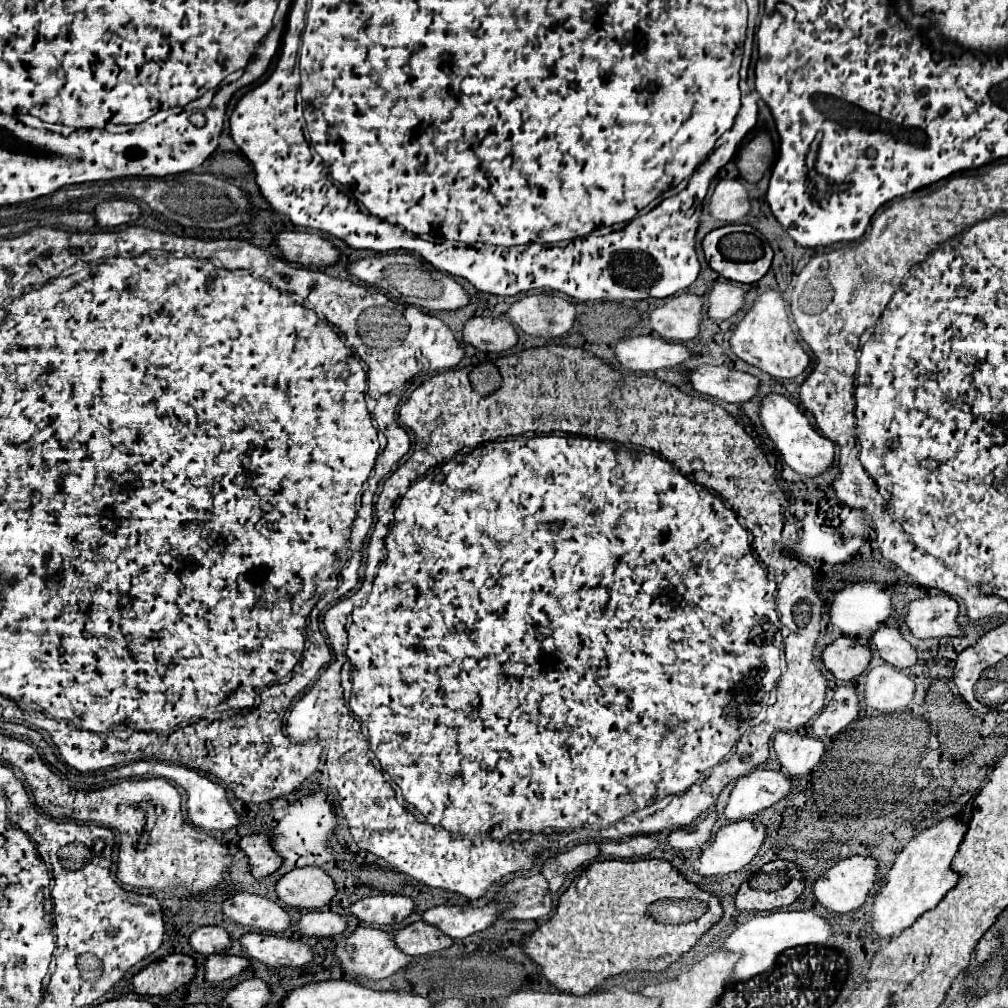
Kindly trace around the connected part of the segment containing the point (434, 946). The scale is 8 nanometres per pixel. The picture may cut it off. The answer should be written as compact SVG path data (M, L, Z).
M416 921L400 931L394 933L396 945L412 957L420 957L426 953L442 951L454 943L452 937L444 935L438 927L426 923L426 921Z

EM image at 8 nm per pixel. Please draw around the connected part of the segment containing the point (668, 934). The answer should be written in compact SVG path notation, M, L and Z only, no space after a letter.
M608 859L608 861L594 861L574 883L570 889L560 897L556 915L538 927L526 941L524 953L538 963L542 975L556 985L564 993L572 995L588 995L598 989L608 977L616 977L620 973L630 971L646 971L646 973L660 973L676 963L684 953L688 953L700 937L722 919L722 905L720 901L708 893L710 911L694 921L682 925L662 925L650 917L648 905L660 899L684 899L696 897L700 889L686 881L668 861L662 859L636 859L636 861L622 861L622 859Z

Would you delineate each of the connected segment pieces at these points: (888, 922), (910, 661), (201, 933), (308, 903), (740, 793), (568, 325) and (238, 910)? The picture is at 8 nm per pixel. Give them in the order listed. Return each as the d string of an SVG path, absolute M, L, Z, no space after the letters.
M946 817L944 823L936 823L934 829L926 829L918 833L910 841L910 847L904 847L894 867L890 869L886 883L882 885L880 893L874 897L872 927L878 935L902 933L914 923L914 919L934 909L940 903L940 899L956 885L958 875L952 871L950 863L966 835L966 829L968 825L958 817Z
M882 627L878 633L872 635L872 643L882 659L898 669L906 669L916 665L916 649L902 637L896 627Z
M200 927L192 933L190 945L196 953L214 955L214 953L226 953L232 947L232 941L224 927Z
M300 867L278 881L276 893L290 907L322 909L334 899L336 885L324 869Z
M756 769L750 775L744 775L736 781L736 787L732 789L730 801L724 809L724 815L730 821L746 819L786 799L792 791L794 791L794 785L790 777L778 771Z
M536 293L514 303L508 317L524 333L552 339L572 329L576 307L558 295Z
M236 893L230 895L224 903L224 915L234 919L240 925L252 927L254 931L272 931L284 933L292 927L290 915L278 903L250 895L250 893Z

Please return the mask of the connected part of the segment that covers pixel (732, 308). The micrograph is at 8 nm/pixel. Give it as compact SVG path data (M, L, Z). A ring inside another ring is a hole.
M718 283L714 285L710 297L708 297L708 315L714 319L730 319L744 307L744 289L734 283Z

